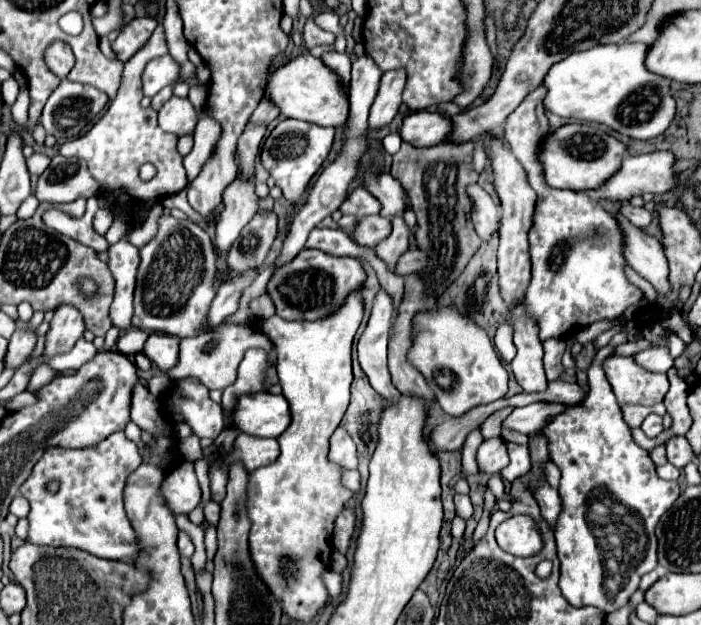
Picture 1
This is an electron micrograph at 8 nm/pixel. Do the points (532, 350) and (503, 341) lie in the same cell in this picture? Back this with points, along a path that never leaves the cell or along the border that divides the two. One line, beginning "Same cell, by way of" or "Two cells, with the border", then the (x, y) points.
Two cells, with the border (508, 321), (510, 321), (513, 325), (514, 346), (516, 346), (516, 356), (514, 356), (512, 362), (509, 363)

